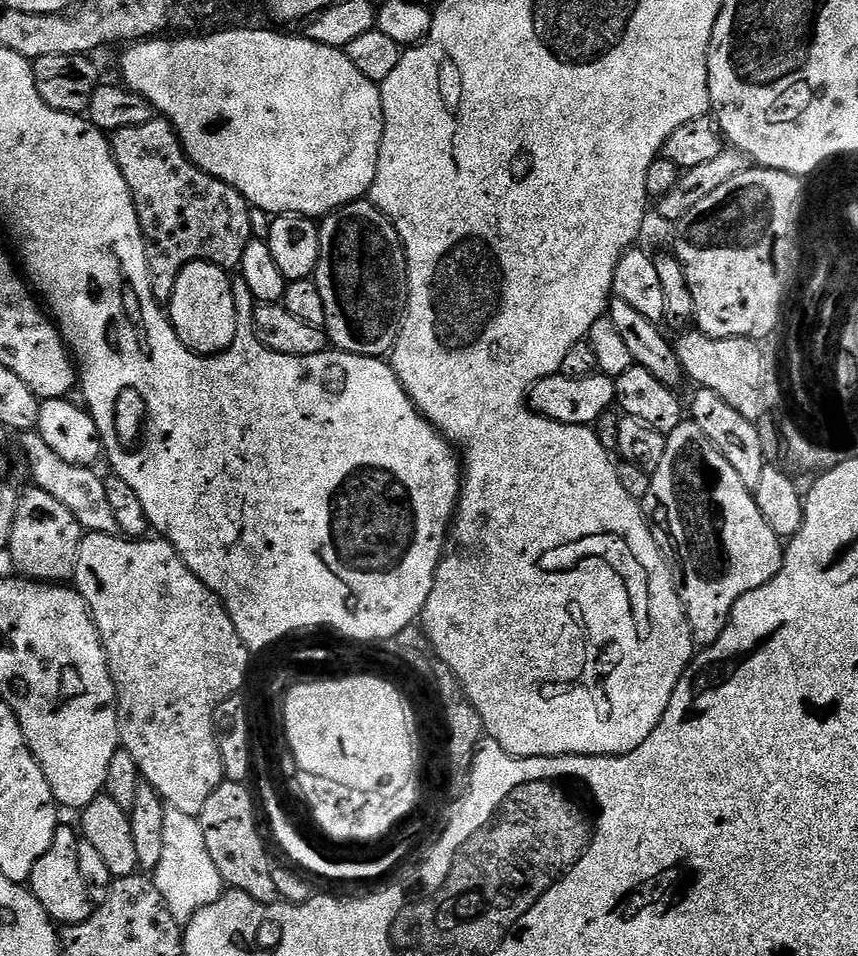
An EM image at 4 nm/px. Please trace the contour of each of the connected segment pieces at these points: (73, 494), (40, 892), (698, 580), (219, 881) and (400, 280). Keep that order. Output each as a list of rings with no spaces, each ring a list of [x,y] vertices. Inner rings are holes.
[[[38,430],[19,433],[18,444],[26,461],[26,468],[28,464],[29,470],[32,471],[31,483],[37,488],[44,488],[46,494],[51,494],[58,502],[62,502],[62,506],[66,506],[66,510],[70,510],[74,518],[78,518],[85,533],[97,532],[107,536],[119,533],[120,527],[114,519],[114,513],[106,495],[105,477],[99,476],[95,472],[97,470],[95,467],[66,462],[66,458],[54,454],[54,450],[46,446],[46,438],[42,438]]]
[[[57,827],[54,842],[50,842],[50,850],[46,850],[42,858],[38,858],[32,871],[30,891],[34,894],[34,898],[38,898],[48,917],[60,926],[86,922],[86,918],[90,918],[94,911],[90,894],[86,894],[86,882],[82,882],[82,874],[78,870],[80,841],[81,837],[75,827]]]
[[[691,422],[679,424],[667,433],[667,437],[666,455],[658,470],[650,476],[650,523],[660,551],[672,569],[672,579],[678,582],[680,601],[693,641],[697,645],[707,646],[713,644],[728,625],[738,598],[742,598],[742,594],[750,594],[750,590],[758,590],[758,586],[766,586],[766,582],[776,577],[784,561],[784,548],[781,537],[774,534],[770,522],[766,522],[762,510],[758,510],[753,489],[738,478],[738,470],[730,466],[730,462],[718,451],[714,442],[706,438],[699,426]]]
[[[166,807],[162,842],[166,847],[162,849],[154,879],[158,894],[162,894],[170,914],[184,926],[198,910],[218,902],[218,898],[226,891],[226,885],[222,874],[218,874],[218,866],[214,866],[214,858],[210,858],[210,850],[206,850],[206,838],[197,817]]]
[[[368,198],[329,212],[319,221],[318,227],[320,261],[314,279],[326,305],[324,328],[331,347],[359,356],[387,357],[400,337],[400,325],[408,306],[408,259],[398,230]]]

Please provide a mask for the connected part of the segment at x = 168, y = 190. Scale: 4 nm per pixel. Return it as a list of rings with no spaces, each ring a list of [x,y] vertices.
[[[153,118],[142,126],[120,128],[111,133],[110,143],[114,158],[122,170],[122,178],[126,178],[126,186],[130,186],[136,203],[138,222],[144,235],[144,245],[148,255],[148,273],[156,300],[167,302],[172,299],[174,282],[178,282],[178,274],[195,260],[205,260],[225,270],[239,269],[242,254],[254,238],[253,209],[247,198],[238,194],[238,190],[206,174],[193,162],[184,152],[184,147],[180,144],[180,136],[170,121]]]

